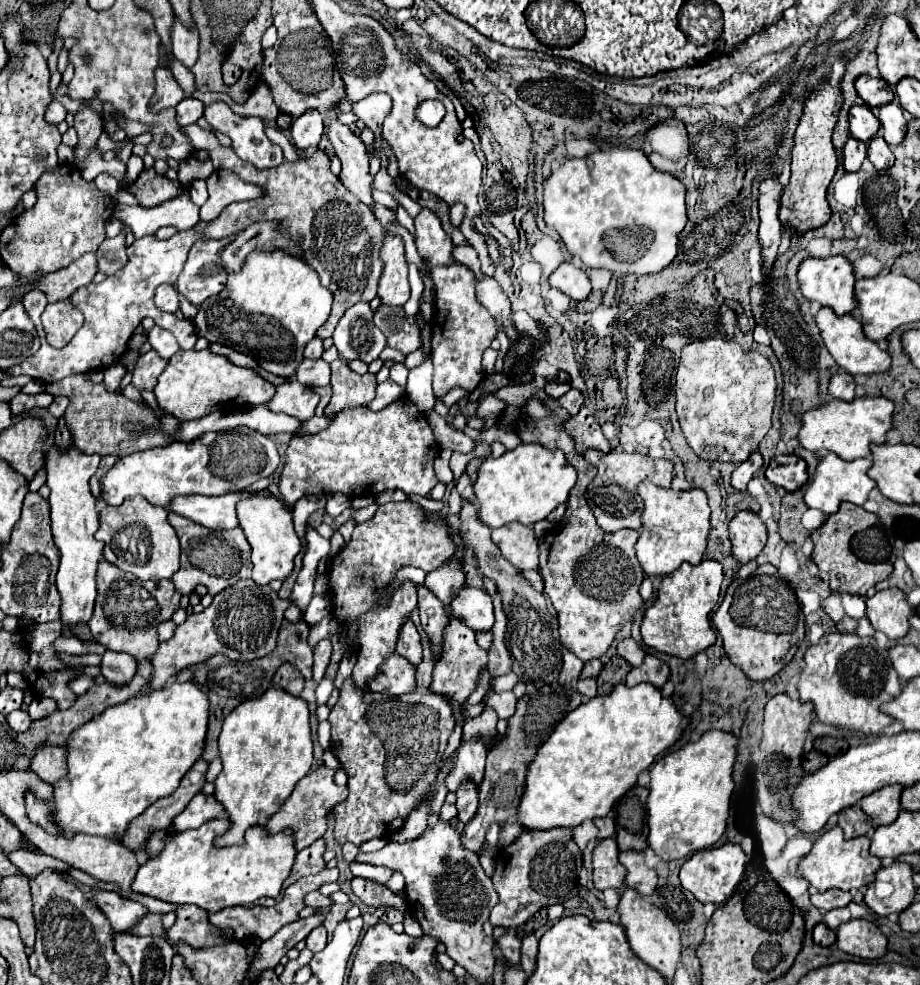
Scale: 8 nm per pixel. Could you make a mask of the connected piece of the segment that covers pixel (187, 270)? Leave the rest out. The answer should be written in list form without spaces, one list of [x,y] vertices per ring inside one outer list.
[[[264,220],[264,222],[254,222],[248,228],[244,228],[242,232],[236,232],[232,236],[220,238],[220,240],[198,240],[190,252],[188,252],[188,260],[184,264],[182,274],[178,276],[176,282],[176,290],[186,296],[194,306],[200,306],[206,298],[220,294],[226,288],[226,280],[230,274],[238,272],[242,268],[242,264],[246,262],[248,254],[254,250],[262,250],[262,252],[272,252],[272,250],[284,250],[288,252],[292,258],[304,260],[304,250],[302,250],[302,240],[294,240],[278,220]]]

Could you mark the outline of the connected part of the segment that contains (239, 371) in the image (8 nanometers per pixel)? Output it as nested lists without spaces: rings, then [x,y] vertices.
[[[178,350],[158,376],[154,394],[166,414],[184,422],[212,412],[224,412],[232,406],[266,404],[274,396],[274,384],[260,378],[254,370],[234,366],[224,356],[216,356],[210,350]]]

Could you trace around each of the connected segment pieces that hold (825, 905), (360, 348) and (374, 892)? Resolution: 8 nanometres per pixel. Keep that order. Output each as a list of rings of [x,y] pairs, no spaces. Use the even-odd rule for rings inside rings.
[[[826,890],[826,892],[814,894],[814,896],[812,896],[812,904],[814,904],[818,910],[828,912],[828,910],[834,910],[834,908],[844,908],[844,906],[848,906],[852,898],[854,898],[852,892]]]
[[[368,302],[348,308],[334,330],[332,340],[342,358],[358,358],[366,364],[374,362],[386,346],[386,336],[372,322]]]
[[[356,876],[352,878],[352,892],[366,904],[366,906],[392,906],[396,910],[400,910],[402,914],[408,910],[406,900],[402,896],[392,894],[384,884],[376,884],[370,882],[366,878]]]

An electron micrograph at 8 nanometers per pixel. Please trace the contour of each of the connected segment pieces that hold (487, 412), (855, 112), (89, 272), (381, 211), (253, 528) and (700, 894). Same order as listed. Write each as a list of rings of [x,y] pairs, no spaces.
[[[488,394],[488,396],[480,398],[480,406],[476,410],[476,416],[486,418],[486,426],[484,428],[488,428],[498,420],[498,416],[504,412],[504,408],[506,408],[506,404],[502,400],[496,400],[492,394]]]
[[[852,106],[850,108],[850,134],[856,140],[868,142],[880,130],[880,120],[872,114],[868,106]]]
[[[90,252],[74,260],[68,268],[46,274],[44,280],[32,284],[32,290],[44,292],[48,302],[54,304],[54,302],[66,300],[76,288],[88,284],[94,274],[96,274],[96,256]]]
[[[374,204],[374,206],[372,206],[372,212],[374,212],[374,216],[376,216],[382,224],[386,224],[386,222],[390,222],[390,220],[396,220],[394,212],[388,210],[388,208],[382,206],[382,204]]]
[[[252,496],[248,500],[242,500],[236,506],[236,512],[240,528],[252,546],[252,580],[262,586],[270,584],[272,580],[286,580],[294,572],[294,558],[302,550],[302,540],[294,530],[292,514],[284,508],[284,504],[280,504],[276,496]]]
[[[724,844],[720,848],[700,850],[692,858],[688,858],[684,862],[684,866],[680,868],[680,882],[702,904],[714,902],[716,906],[720,906],[734,894],[738,882],[742,880],[744,868],[746,868],[746,854],[744,854],[744,850],[738,844]]]

